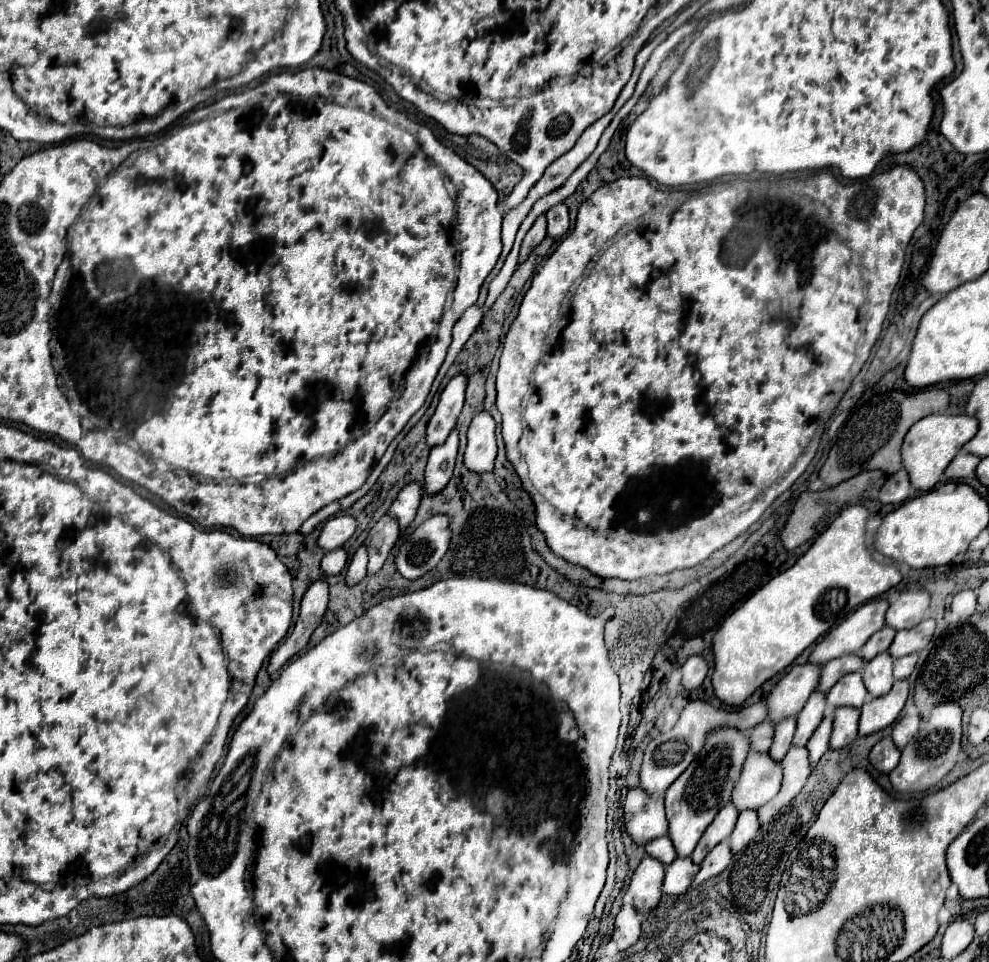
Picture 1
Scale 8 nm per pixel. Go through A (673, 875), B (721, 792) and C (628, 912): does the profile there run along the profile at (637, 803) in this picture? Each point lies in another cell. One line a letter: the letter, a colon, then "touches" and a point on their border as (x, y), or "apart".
A: apart
B: touches (665, 813)
C: apart

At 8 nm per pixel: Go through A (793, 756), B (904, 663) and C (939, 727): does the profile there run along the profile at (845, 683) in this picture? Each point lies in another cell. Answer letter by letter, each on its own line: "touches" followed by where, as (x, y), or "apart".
A: apart
B: apart
C: apart

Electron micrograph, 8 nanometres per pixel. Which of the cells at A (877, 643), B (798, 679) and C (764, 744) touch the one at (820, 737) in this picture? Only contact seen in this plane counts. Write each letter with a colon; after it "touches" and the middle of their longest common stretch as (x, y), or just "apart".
A: apart
B: apart
C: apart

